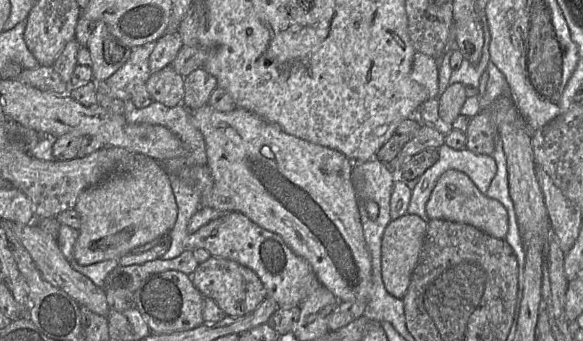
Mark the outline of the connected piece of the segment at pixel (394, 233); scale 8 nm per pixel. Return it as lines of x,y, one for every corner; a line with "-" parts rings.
408,213
391,220
384,230
381,247
382,280
387,292
397,299
402,300
405,296
426,232
427,223
418,215

